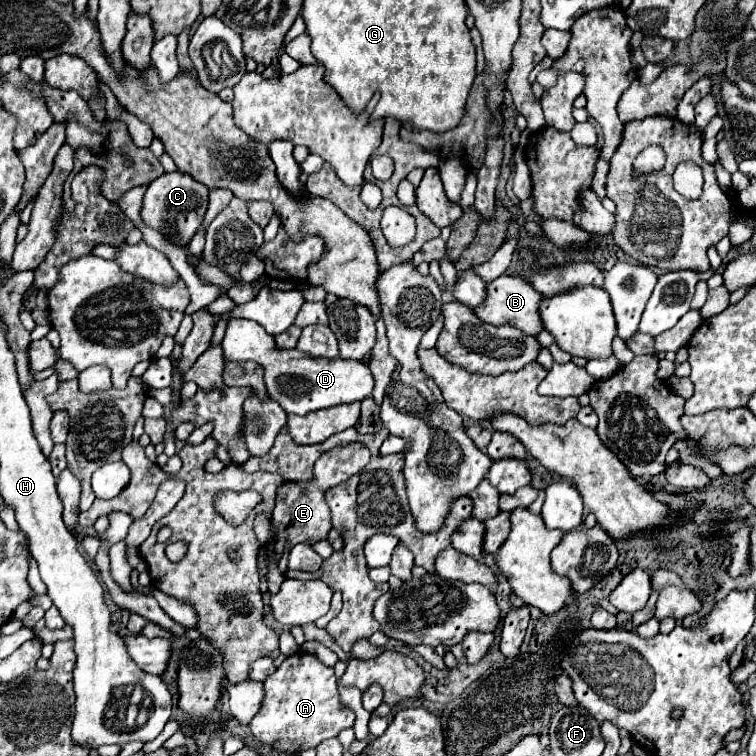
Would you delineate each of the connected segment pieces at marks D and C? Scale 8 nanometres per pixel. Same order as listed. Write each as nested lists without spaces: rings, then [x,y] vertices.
[[[231,319],[229,321],[229,327],[225,331],[221,347],[223,347],[223,355],[227,361],[255,361],[255,363],[259,363],[265,369],[265,385],[267,385],[269,397],[275,399],[289,415],[307,415],[311,411],[335,407],[341,403],[363,401],[373,391],[373,375],[365,363],[353,361],[353,359],[341,359],[341,357],[337,357],[337,359],[311,359],[311,355],[303,355],[303,351],[299,351],[299,349],[283,351],[275,345],[275,339],[271,335],[267,335],[267,331],[263,331],[263,327],[259,327],[259,323],[251,323],[247,319]]]
[[[179,171],[163,173],[149,185],[149,189],[145,193],[141,217],[149,227],[153,227],[157,231],[163,229],[163,223],[167,219],[173,221],[175,227],[177,227],[177,231],[175,231],[177,241],[187,243],[187,239],[191,239],[197,233],[197,229],[201,227],[203,215],[207,211],[207,203],[209,203],[209,189],[205,185],[197,183],[193,177],[183,175]]]

